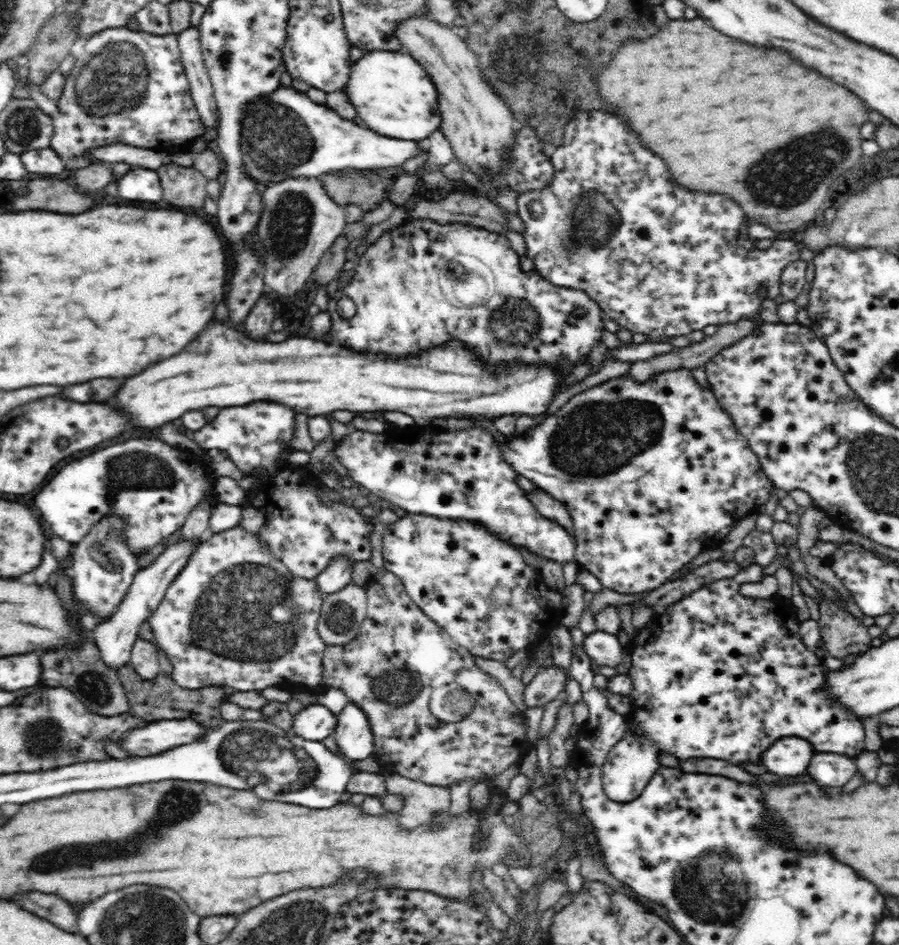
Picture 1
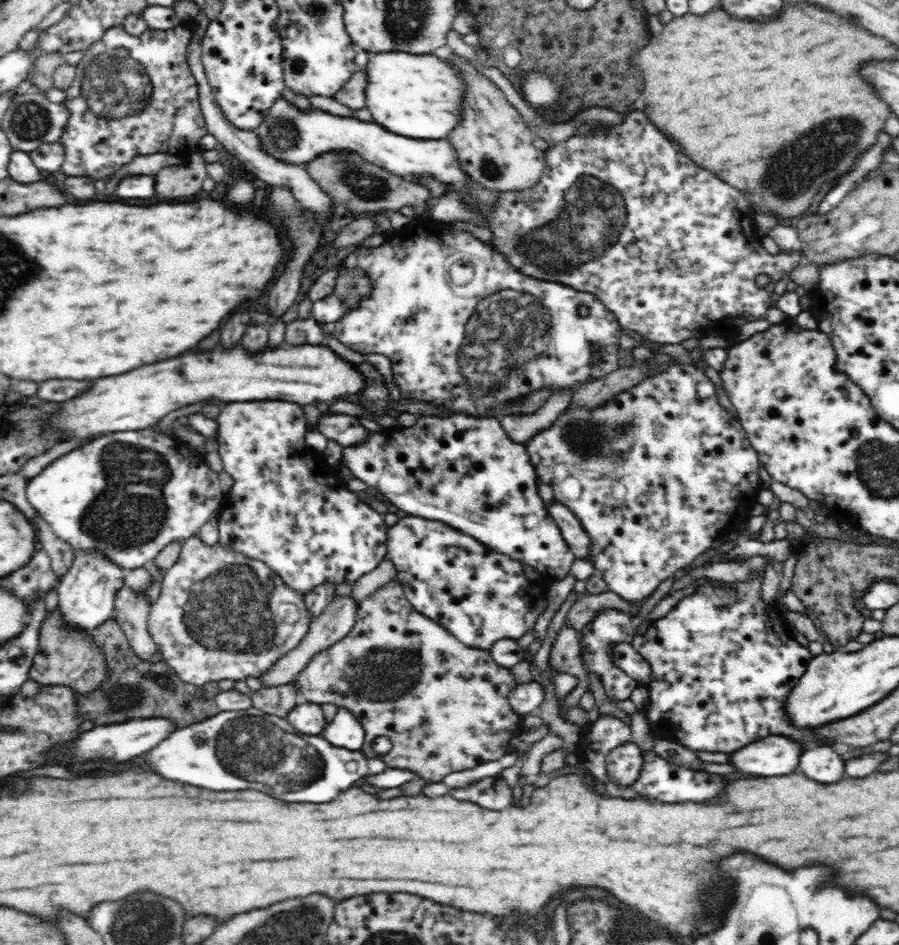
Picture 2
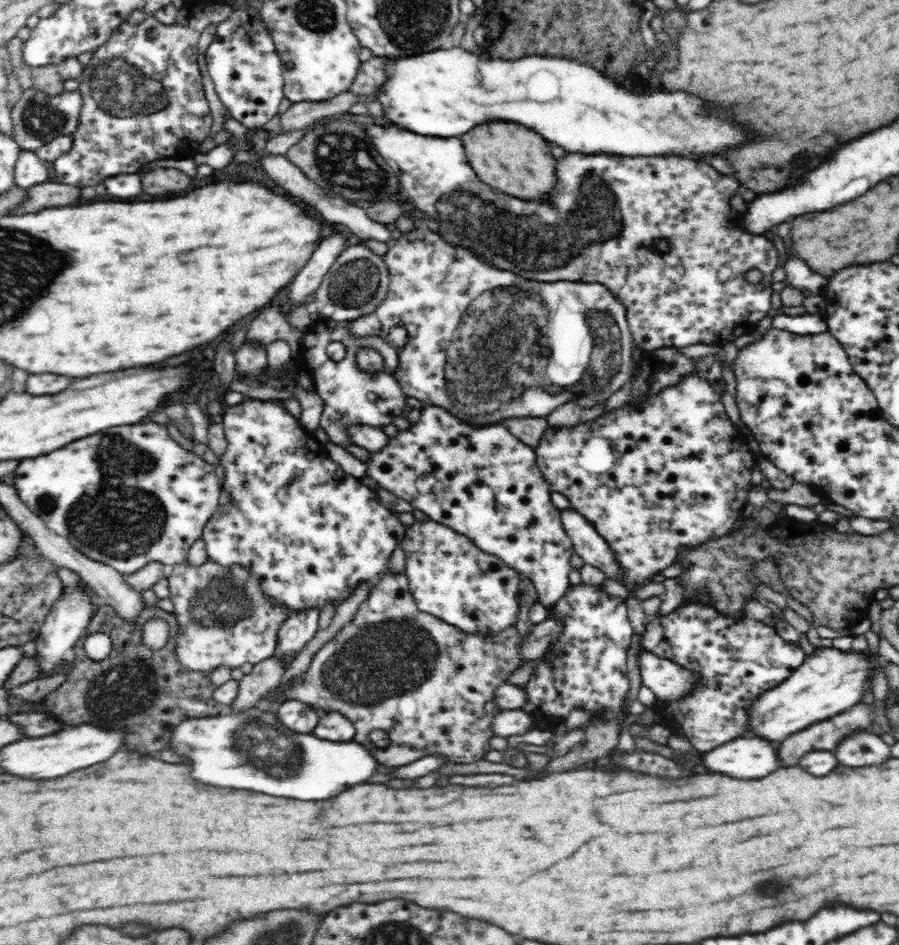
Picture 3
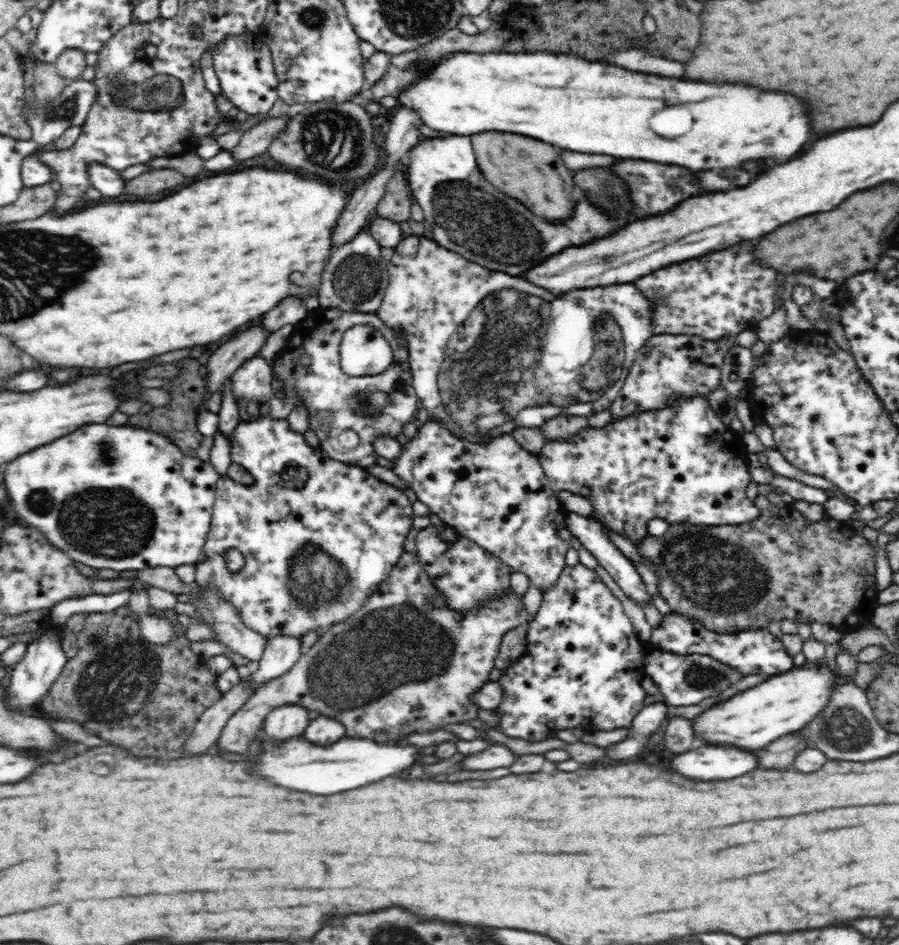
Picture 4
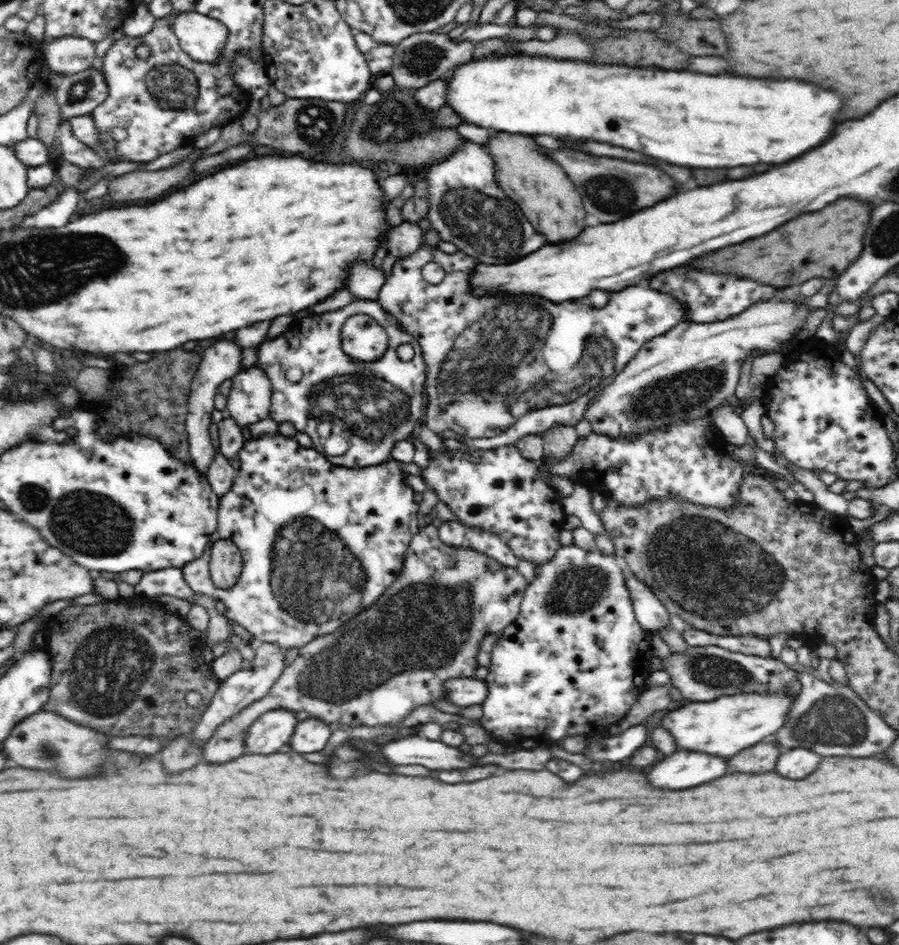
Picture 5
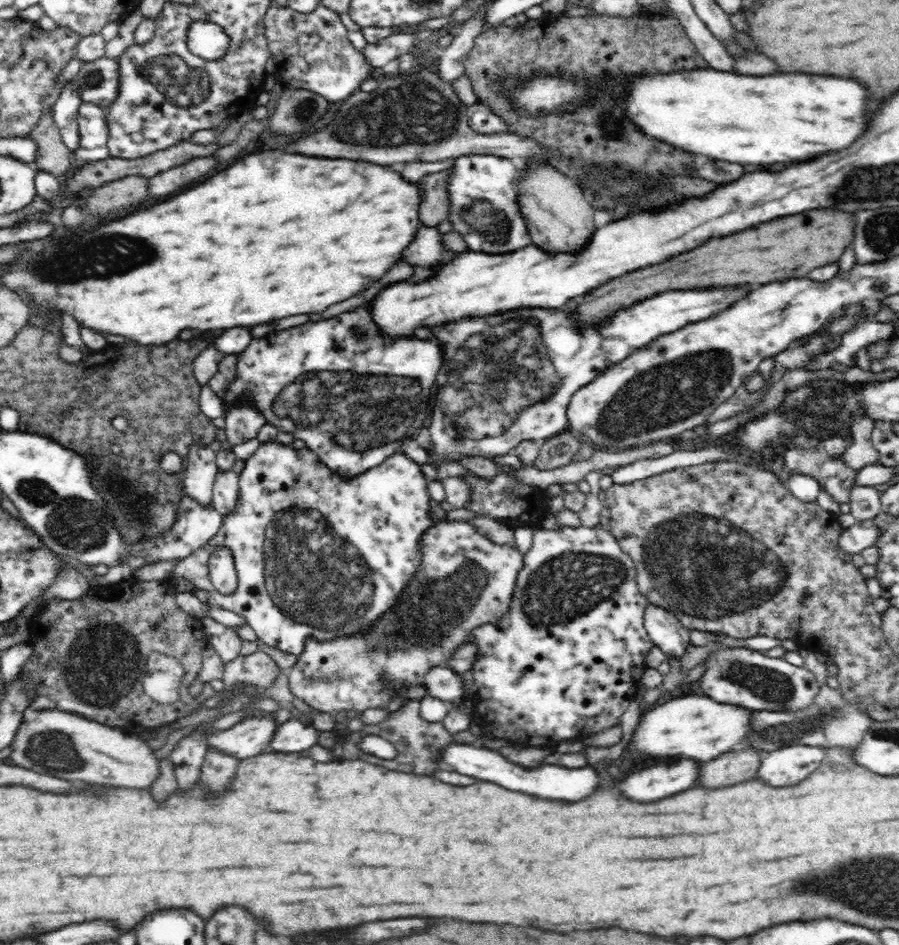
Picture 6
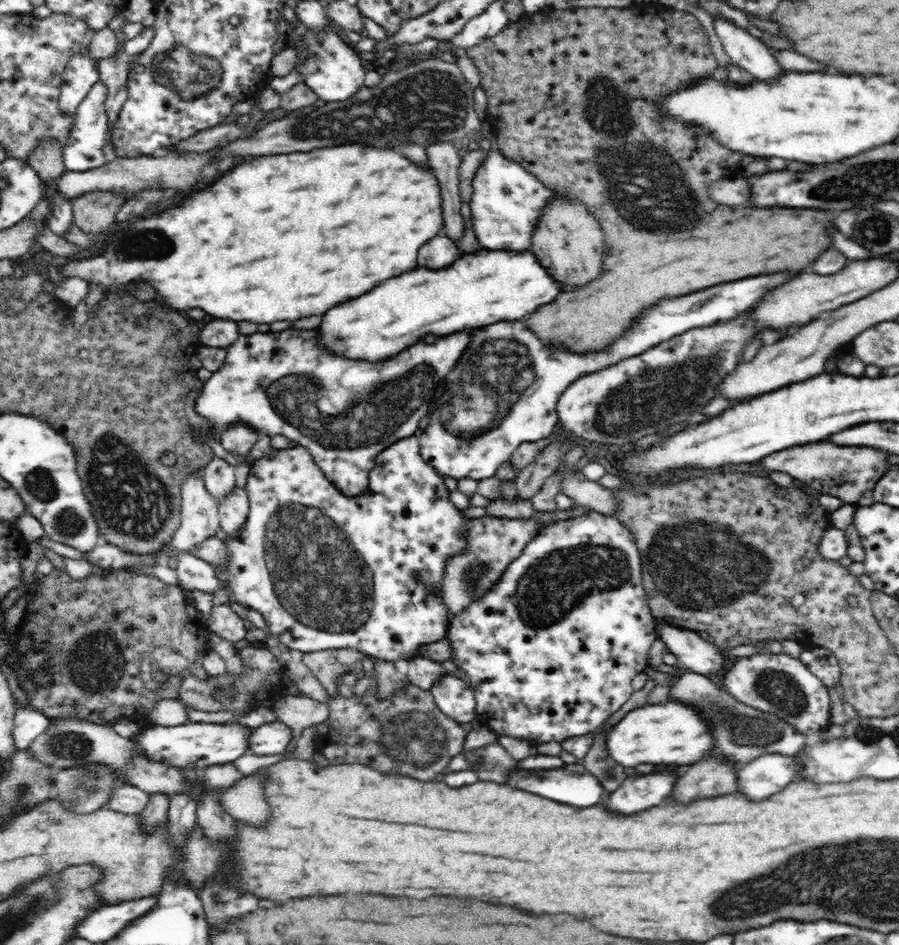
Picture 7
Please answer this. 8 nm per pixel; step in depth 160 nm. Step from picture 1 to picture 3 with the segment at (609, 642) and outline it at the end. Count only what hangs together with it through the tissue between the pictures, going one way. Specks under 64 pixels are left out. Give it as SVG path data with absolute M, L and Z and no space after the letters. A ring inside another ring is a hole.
M645 651L639 656L642 685L654 691L658 701L678 702L688 698L704 684L702 673L680 665L678 661L664 660Z

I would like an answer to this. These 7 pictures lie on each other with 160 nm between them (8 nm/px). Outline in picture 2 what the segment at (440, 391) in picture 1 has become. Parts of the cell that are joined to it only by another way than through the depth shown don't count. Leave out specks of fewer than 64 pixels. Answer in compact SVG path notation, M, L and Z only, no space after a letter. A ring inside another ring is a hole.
M242 344L228 350L216 346L208 352L188 352L120 376L100 378L94 382L90 392L60 404L60 412L50 424L60 430L64 438L87 439L103 432L148 428L148 424L158 424L168 412L214 398L222 402L282 400L301 407L316 402L330 404L336 402L340 392L360 388L360 380L364 380L364 376L356 376L352 370L346 360L321 344L306 344L300 348L288 348L282 344L258 354L248 352Z

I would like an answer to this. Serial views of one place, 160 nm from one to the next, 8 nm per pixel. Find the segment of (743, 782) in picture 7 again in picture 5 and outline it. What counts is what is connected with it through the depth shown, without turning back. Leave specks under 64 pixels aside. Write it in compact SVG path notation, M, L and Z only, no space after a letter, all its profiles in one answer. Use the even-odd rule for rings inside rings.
M792 748L783 750L778 756L778 764L776 770L778 774L786 776L786 778L806 778L808 774L812 774L818 764L820 764L821 756L813 750L807 748Z

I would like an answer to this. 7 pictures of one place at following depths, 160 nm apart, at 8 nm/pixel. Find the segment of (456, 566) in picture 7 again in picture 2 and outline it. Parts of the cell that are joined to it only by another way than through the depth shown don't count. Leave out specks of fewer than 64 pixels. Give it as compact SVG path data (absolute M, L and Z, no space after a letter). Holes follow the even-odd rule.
M392 580L384 586L380 586L376 593L372 594L370 598L366 598L359 602L359 610L356 616L356 624L354 628L348 632L348 636L344 636L343 640L340 640L337 644L330 646L327 650L322 650L318 654L315 654L306 665L306 668L302 669L302 672L297 674L297 683L299 684L299 692L301 700L304 702L311 702L317 705L335 704L337 707L346 708L352 715L360 721L362 727L364 727L364 744L362 744L361 751L367 756L367 758L380 758L388 767L396 768L400 770L409 770L413 772L417 778L424 778L427 782L432 783L434 781L442 782L445 776L448 776L450 772L462 772L462 770L468 770L468 768L474 768L478 764L484 764L484 762L490 762L490 760L500 760L504 754L510 754L515 752L515 748L510 745L509 741L515 736L520 736L523 733L522 723L520 720L523 716L517 714L508 700L510 691L517 685L512 678L512 674L498 666L496 662L492 662L492 656L484 650L472 648L472 646L466 646L462 642L456 640L452 636L451 632L448 632L446 628L442 628L440 624L436 624L434 620L422 616L420 612L417 612L410 604L409 600L404 595L402 586L397 580ZM376 736L387 736L392 742L392 748L390 752L380 755L374 752L372 749L372 740Z

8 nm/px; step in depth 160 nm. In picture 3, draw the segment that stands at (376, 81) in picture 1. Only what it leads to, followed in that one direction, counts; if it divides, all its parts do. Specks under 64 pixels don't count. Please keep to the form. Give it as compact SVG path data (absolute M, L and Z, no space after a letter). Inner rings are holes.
M445 47L435 51L430 51L418 56L413 57L395 57L391 60L393 62L393 69L388 71L386 80L380 86L378 94L375 96L375 100L380 102L384 109L384 117L390 122L394 122L396 126L404 128L404 130L410 132L420 132L421 136L430 137L462 137L470 132L470 128L474 129L476 124L482 124L482 122L518 122L518 126L532 128L537 135L542 134L546 141L554 142L558 146L562 146L564 150L568 150L568 153L580 153L581 155L622 155L622 156L664 156L664 154L682 154L686 158L704 158L708 154L718 154L726 148L734 148L734 146L740 146L742 142L748 142L746 138L746 132L742 132L736 124L732 122L726 122L726 120L718 120L714 116L708 116L706 112L706 104L702 106L702 100L692 96L692 94L686 94L686 92L656 92L656 94L632 94L632 92L626 92L624 88L616 86L612 82L612 78L604 78L598 70L590 68L590 66L584 66L576 60L566 60L566 58L538 58L538 56L526 56L526 58L520 58L514 62L508 60L486 60L482 62L478 58L477 52L470 52L462 49L462 47Z

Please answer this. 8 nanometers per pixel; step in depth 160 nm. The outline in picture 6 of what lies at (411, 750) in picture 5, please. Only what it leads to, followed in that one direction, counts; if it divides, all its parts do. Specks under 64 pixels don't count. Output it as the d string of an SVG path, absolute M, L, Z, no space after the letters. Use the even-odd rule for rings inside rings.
M454 742L444 750L448 750L448 756L444 756L444 764L454 772L474 776L474 778L480 778L486 782L494 782L508 790L526 792L526 794L534 794L534 796L542 796L542 798L550 798L550 800L568 800L568 802L582 800L582 798L590 796L600 782L600 778L596 776L596 772L592 768L574 768L572 770L572 768L564 768L564 766L546 764L536 770L526 770L522 766L508 762L499 751L486 750L486 747L480 745L468 746L468 743Z

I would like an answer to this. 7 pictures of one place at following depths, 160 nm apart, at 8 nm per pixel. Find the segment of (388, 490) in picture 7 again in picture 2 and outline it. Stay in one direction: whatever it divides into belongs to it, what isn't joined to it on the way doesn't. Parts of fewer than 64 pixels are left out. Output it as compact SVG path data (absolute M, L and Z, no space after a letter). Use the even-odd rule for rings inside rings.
M282 400L246 401L226 404L222 408L220 416L216 418L216 422L218 422L216 441L219 443L219 455L223 462L223 470L234 478L234 486L232 486L228 498L223 500L218 511L218 535L220 535L218 543L220 543L220 546L240 552L240 554L244 555L244 558L256 559L268 564L269 570L272 570L282 583L288 586L290 590L298 592L298 595L302 596L310 594L310 592L320 586L353 584L364 574L372 572L384 560L387 555L387 532L390 528L390 526L384 523L384 515L377 511L374 512L364 502L360 502L356 498L356 494L350 491L346 484L338 484L338 486L336 484L332 484L332 486L330 484L316 484L320 480L322 482L330 482L330 466L324 464L324 462L318 466L318 460L312 460L312 458L318 458L318 452L314 452L310 448L306 448L306 452L303 451L303 439L306 433L307 422L304 410L299 404Z

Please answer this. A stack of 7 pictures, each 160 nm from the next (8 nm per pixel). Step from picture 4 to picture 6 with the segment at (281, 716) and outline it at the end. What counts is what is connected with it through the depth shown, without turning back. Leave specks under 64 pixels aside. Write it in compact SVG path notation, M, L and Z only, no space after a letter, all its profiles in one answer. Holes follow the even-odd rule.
M262 717L243 719L227 730L214 730L206 737L206 747L218 749L238 760L270 752L269 740L276 729L276 720Z

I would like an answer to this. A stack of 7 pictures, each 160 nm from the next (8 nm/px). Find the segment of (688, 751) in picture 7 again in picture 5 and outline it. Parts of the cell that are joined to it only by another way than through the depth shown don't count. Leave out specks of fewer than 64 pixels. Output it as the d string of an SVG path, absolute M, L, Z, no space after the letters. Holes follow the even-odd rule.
M740 694L720 696L716 700L694 701L694 704L682 706L664 716L662 726L674 736L678 748L706 752L722 758L732 758L736 752L772 739L786 720L789 706L794 698L785 698L785 694Z

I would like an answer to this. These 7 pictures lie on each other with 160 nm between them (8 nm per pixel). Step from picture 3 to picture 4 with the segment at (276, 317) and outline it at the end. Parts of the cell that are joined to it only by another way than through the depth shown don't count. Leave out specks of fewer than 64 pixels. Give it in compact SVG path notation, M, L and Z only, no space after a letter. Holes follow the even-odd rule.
M252 326L250 330L238 334L234 340L220 346L208 362L208 372L204 392L216 394L226 385L235 372L250 358L260 351L268 332L262 326Z

